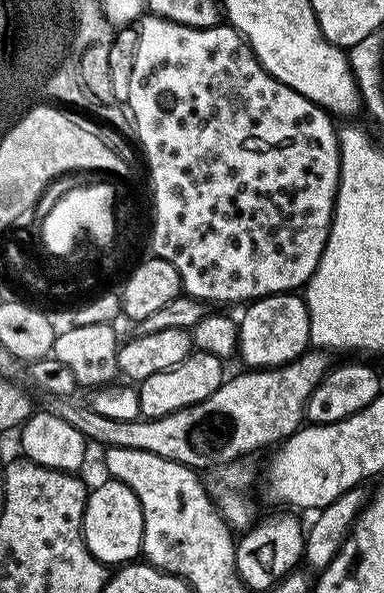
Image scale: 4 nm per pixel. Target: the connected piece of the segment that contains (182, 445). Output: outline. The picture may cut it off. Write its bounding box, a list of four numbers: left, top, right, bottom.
[48,349,332,469]

